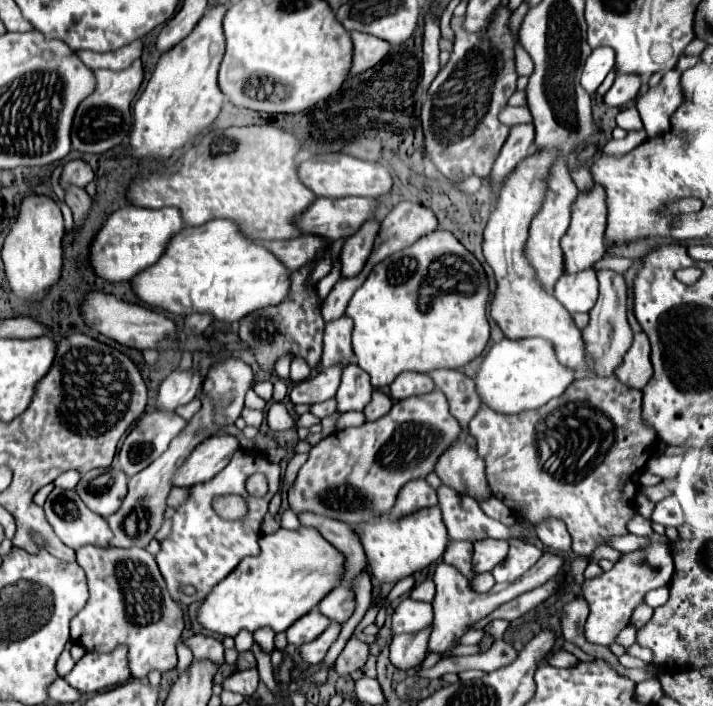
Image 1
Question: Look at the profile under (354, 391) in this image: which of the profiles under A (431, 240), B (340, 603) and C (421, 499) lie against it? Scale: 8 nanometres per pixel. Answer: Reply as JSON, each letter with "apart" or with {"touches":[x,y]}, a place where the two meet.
{"A":{"touches":[366,373]},"B":"apart","C":"apart"}

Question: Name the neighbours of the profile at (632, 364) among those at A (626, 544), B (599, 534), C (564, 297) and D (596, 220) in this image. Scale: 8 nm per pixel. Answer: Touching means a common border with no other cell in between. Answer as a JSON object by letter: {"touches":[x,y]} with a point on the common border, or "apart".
{"A":"apart","B":{"touches":[626,383]},"C":"apart","D":"apart"}

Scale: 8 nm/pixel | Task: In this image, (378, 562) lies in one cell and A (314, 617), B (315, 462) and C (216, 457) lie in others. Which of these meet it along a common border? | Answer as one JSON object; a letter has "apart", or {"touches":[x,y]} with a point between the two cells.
{"A":"apart","B":{"touches":[371,520]},"C":"apart"}

